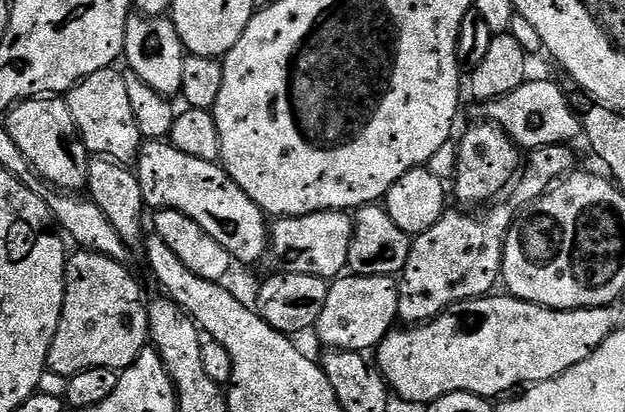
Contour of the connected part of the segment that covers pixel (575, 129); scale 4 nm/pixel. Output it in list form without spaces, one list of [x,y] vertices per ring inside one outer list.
[[[527,80],[520,88],[508,92],[499,98],[491,98],[485,103],[482,114],[487,123],[499,126],[508,135],[514,145],[523,151],[541,150],[543,146],[561,146],[573,143],[574,137],[582,134],[582,119],[571,106],[567,91],[562,91],[554,82],[533,82]]]

